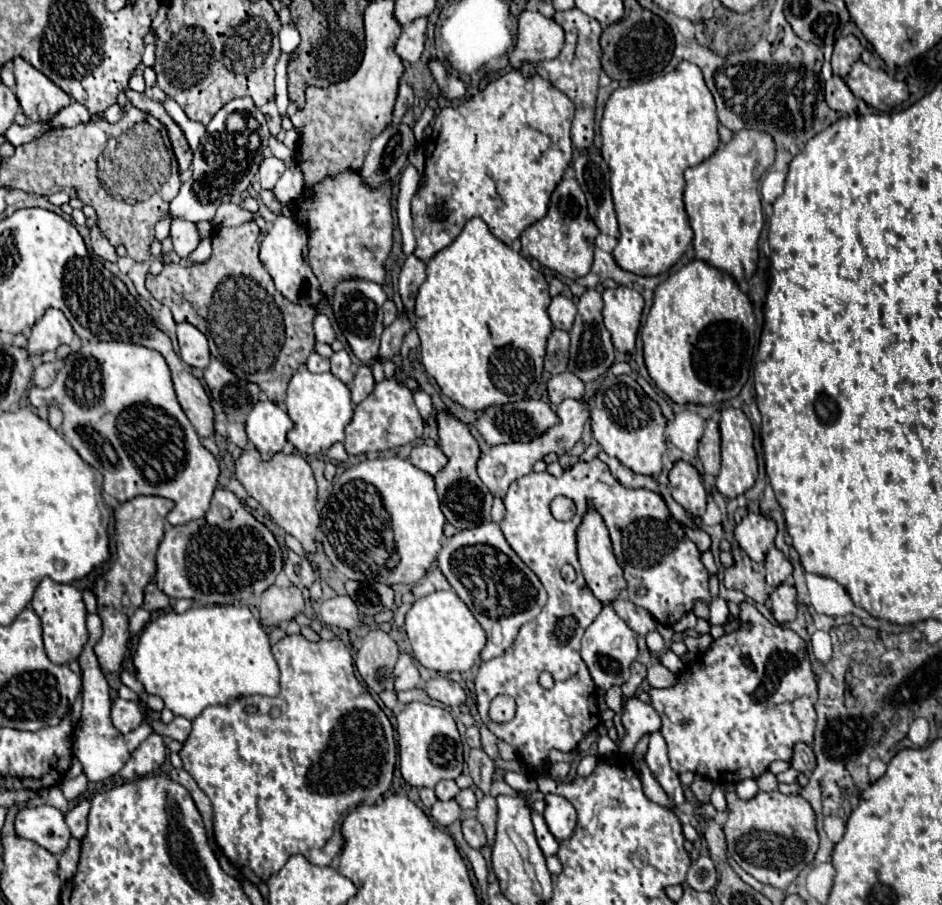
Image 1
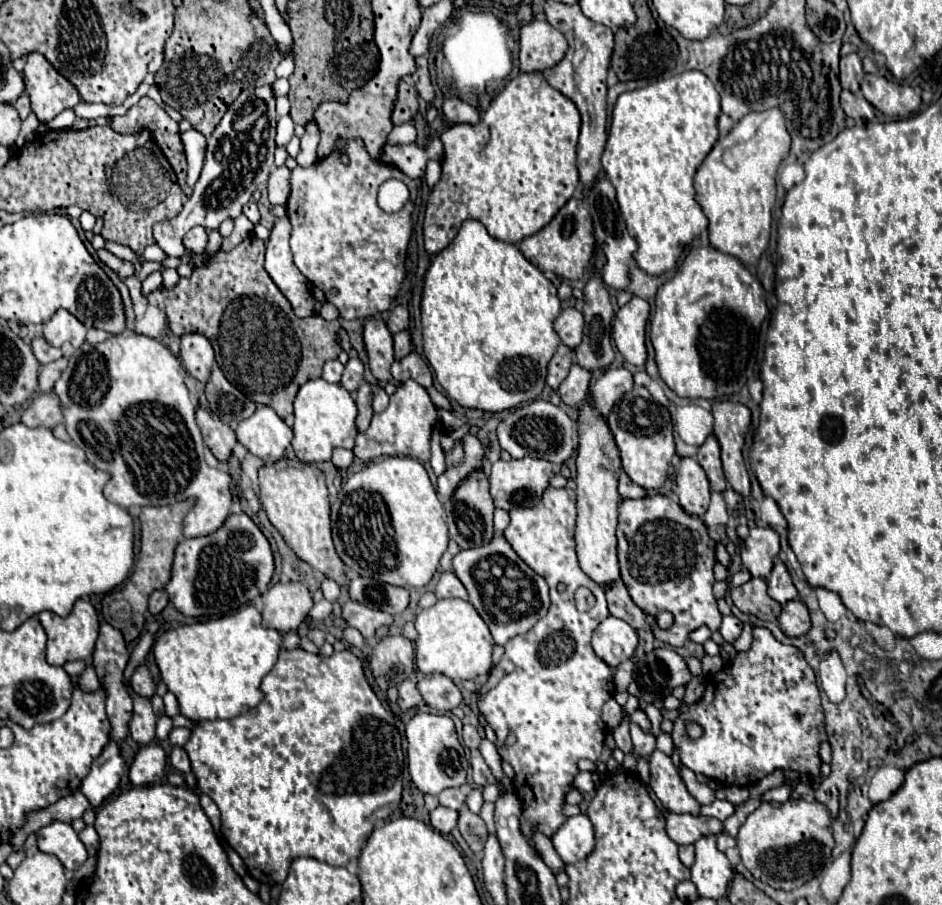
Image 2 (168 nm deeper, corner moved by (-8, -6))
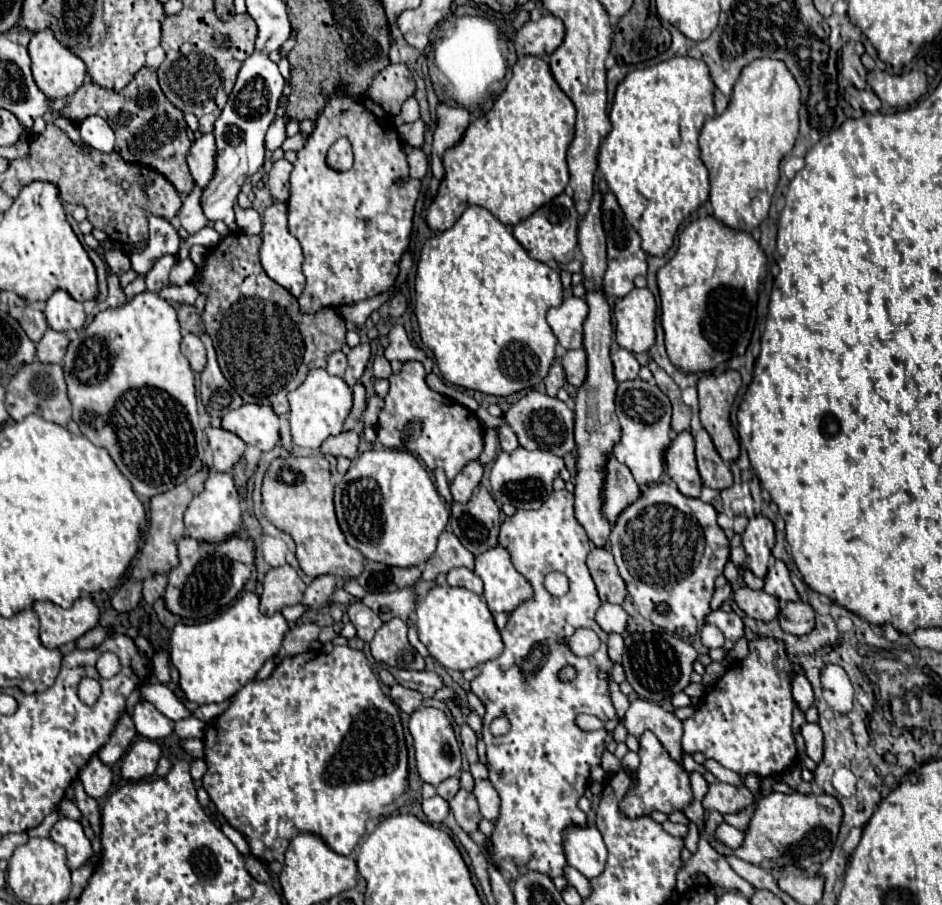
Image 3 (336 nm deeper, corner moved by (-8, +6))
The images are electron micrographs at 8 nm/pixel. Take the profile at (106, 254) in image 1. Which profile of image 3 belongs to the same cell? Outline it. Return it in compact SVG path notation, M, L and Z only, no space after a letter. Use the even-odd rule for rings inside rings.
M107 250L105 252L105 262L107 262L109 270L117 276L121 276L123 272L127 272L131 268L129 256L125 252L119 252L119 250Z

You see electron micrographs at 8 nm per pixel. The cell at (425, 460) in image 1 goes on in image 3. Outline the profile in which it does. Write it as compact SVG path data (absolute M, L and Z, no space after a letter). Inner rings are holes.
M475 460L475 462L469 462L455 478L455 482L451 484L451 494L453 494L453 500L459 502L459 504L467 504L473 490L479 486L481 482L481 476L483 476L483 466Z

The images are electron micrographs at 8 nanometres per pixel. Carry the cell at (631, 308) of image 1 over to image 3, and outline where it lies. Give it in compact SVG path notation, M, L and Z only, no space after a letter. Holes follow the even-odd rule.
M633 288L615 308L615 340L633 354L647 352L655 344L657 304L649 288Z

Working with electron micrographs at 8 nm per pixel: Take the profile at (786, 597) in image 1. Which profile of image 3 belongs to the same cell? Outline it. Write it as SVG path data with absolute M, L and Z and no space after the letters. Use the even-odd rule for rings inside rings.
M787 602L779 610L779 624L785 632L803 636L815 628L815 612L809 604Z

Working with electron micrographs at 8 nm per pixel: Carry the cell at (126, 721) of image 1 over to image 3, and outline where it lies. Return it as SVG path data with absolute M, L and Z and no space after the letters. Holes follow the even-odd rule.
M139 702L135 706L133 722L135 722L137 732L149 740L161 740L161 738L169 736L173 732L173 724L175 724L149 702Z

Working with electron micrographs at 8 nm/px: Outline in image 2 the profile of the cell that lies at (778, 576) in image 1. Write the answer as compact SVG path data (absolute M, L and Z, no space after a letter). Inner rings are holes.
M779 558L775 560L775 566L773 566L771 574L767 576L767 584L769 584L769 596L775 598L781 604L799 596L797 588L793 586L793 580L791 580L791 574L789 574L787 566Z

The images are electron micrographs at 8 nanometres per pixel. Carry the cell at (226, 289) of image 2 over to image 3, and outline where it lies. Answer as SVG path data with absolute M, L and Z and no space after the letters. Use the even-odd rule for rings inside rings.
M231 232L223 242L219 242L211 254L207 256L203 264L203 282L197 284L199 292L207 296L207 304L203 314L199 316L191 306L175 304L179 324L187 332L201 332L205 330L215 346L217 360L221 366L223 376L229 380L229 384L237 390L237 394L243 398L245 404L263 404L271 406L277 416L289 412L287 394L295 390L313 368L325 368L327 358L341 350L345 344L345 322L343 318L333 310L319 310L315 314L299 314L299 306L295 296L273 282L259 262L259 248L261 248L261 236L247 236L243 232Z

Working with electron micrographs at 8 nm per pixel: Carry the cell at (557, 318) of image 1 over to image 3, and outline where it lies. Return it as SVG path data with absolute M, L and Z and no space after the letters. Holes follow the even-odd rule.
M567 298L561 306L551 308L547 312L547 322L557 338L557 342L565 348L581 348L583 346L583 320L587 316L587 304L583 298Z

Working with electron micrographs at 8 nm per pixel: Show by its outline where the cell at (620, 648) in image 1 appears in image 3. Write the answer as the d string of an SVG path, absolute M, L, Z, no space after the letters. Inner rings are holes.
M603 602L597 610L597 616L595 616L597 624L607 632L623 632L625 626L627 626L627 612L619 606L619 604L611 604L611 602Z

